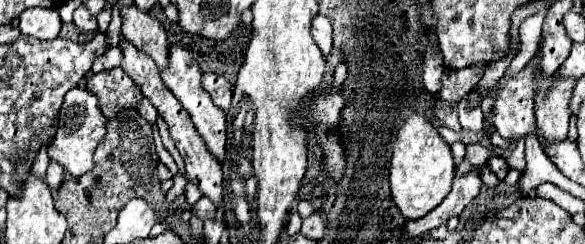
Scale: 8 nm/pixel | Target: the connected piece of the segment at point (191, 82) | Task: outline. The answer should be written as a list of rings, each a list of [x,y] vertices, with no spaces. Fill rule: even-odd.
[[[171,45],[171,49],[169,49],[169,67],[165,71],[161,71],[161,79],[163,79],[165,87],[179,99],[183,109],[191,115],[199,135],[207,143],[207,149],[217,159],[223,159],[225,157],[225,113],[213,105],[209,93],[201,87],[201,75],[203,73],[199,69],[199,63],[193,59],[191,51],[185,49],[183,45]]]

